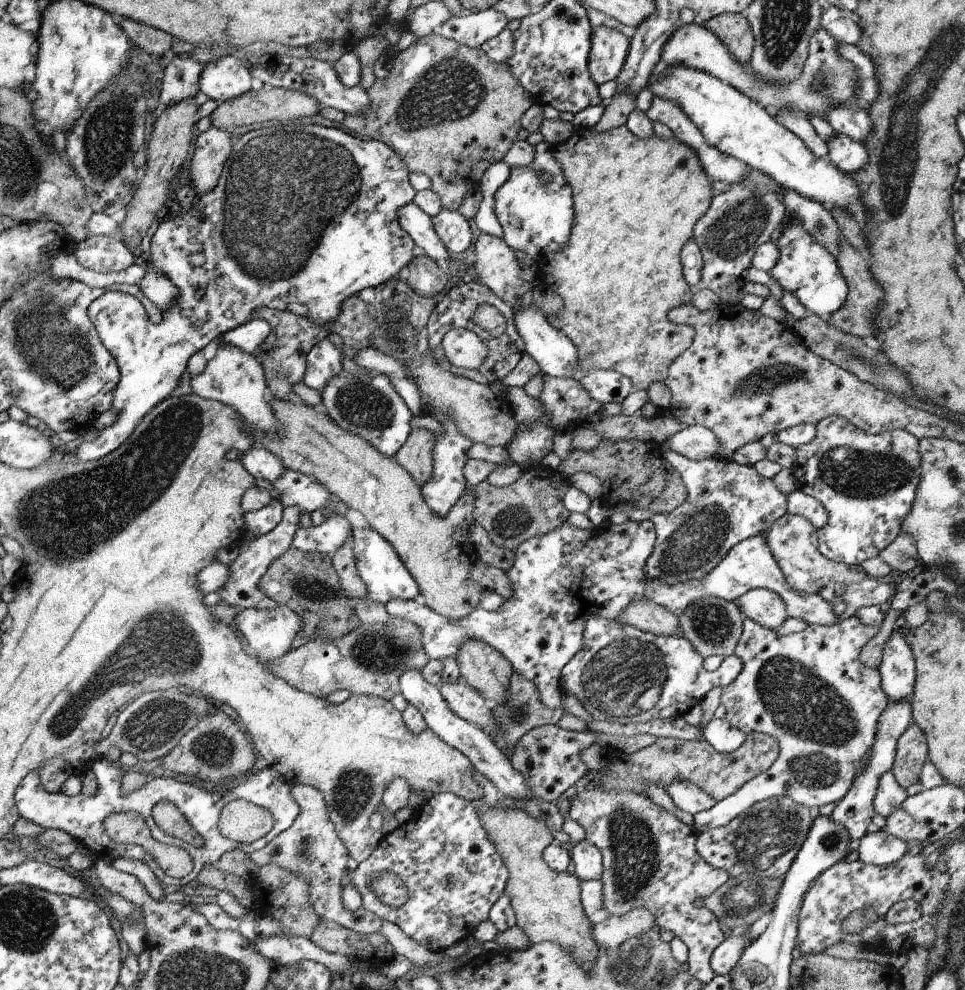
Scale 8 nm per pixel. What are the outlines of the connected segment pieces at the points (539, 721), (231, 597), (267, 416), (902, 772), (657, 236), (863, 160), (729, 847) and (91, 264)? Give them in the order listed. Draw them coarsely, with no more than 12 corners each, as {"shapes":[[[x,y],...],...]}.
{"shapes":[[[513,672],[508,700],[491,704],[507,756],[526,732],[556,725],[565,710],[542,704],[535,684]],[[299,506],[285,508],[273,531],[241,542],[220,603],[274,611],[259,589],[272,560],[291,547]],[[219,342],[190,379],[202,398],[237,409],[262,432],[280,430],[275,392],[257,357]],[[924,732],[900,736],[891,771],[902,788],[920,780],[927,759]],[[626,125],[553,148],[566,246],[536,264],[582,372],[666,382],[694,329],[698,154]],[[844,134],[826,140],[828,159],[841,171],[868,164],[863,143]],[[790,796],[756,802],[697,835],[729,877],[783,879],[815,813]],[[89,235],[78,263],[100,274],[126,270],[137,255],[123,238]]]}

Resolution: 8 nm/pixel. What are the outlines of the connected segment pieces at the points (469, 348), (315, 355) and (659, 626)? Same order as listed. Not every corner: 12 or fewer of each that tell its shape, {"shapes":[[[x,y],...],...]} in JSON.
{"shapes":[[[465,328],[449,330],[441,346],[453,369],[478,369],[488,346]],[[326,338],[309,351],[302,383],[322,392],[343,372],[342,352]],[[646,598],[617,622],[656,636],[680,633],[679,617]]]}

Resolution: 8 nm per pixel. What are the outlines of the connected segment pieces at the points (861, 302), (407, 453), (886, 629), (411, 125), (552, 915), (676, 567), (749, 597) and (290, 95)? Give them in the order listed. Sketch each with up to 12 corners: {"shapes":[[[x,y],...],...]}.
{"shapes":[[[846,239],[834,253],[848,285],[826,318],[844,334],[874,336],[884,290]],[[413,428],[395,459],[420,487],[432,476],[436,434]],[[887,609],[878,634],[862,646],[860,662],[878,669],[903,610]],[[439,33],[394,53],[346,115],[458,210],[531,94]],[[474,803],[508,869],[504,894],[531,944],[592,970],[602,947],[576,874],[542,853],[548,822]],[[656,445],[686,485],[650,519],[644,566],[666,584],[702,580],[732,547],[767,533],[787,496],[754,466],[693,461]],[[752,589],[738,599],[740,612],[776,630],[789,618],[782,597]],[[260,84],[219,103],[213,127],[299,122],[322,109],[305,92]]]}

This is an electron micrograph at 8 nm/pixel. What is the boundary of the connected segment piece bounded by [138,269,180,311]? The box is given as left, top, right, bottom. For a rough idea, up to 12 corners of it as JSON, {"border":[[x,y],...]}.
{"border":[[155,269],[147,270],[138,288],[161,311],[170,310],[178,288]]}

